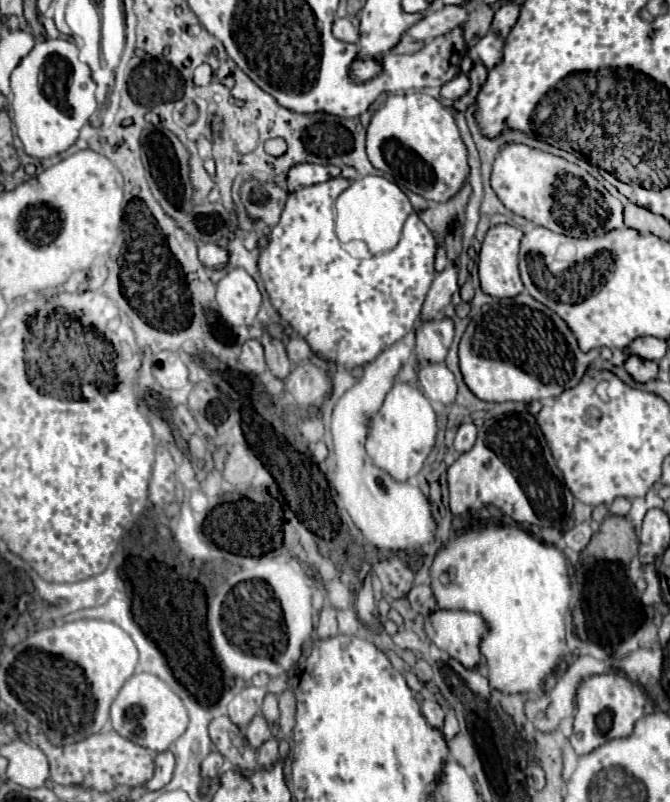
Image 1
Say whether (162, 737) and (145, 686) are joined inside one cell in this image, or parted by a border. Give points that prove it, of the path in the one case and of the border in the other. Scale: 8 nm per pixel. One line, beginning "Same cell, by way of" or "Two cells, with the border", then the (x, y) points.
Same cell, by way of (164, 734)

